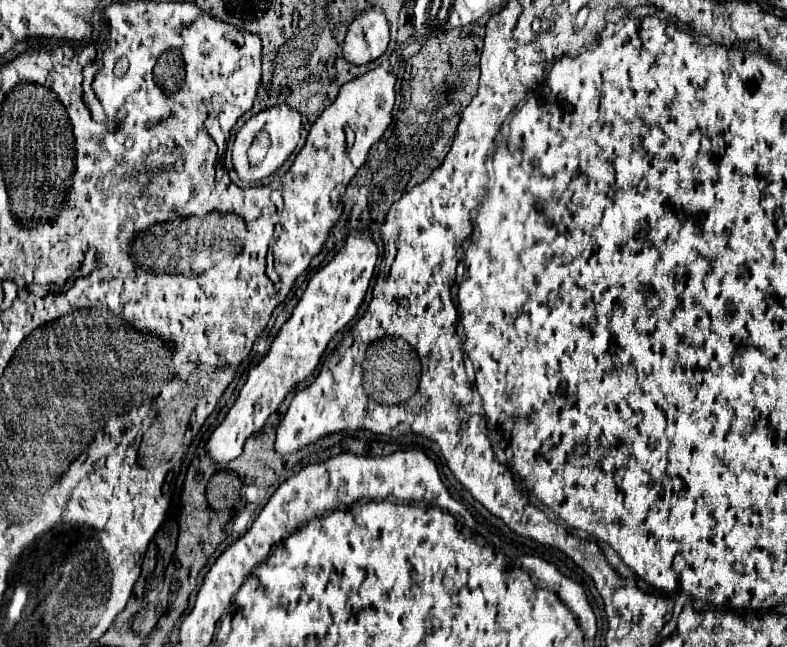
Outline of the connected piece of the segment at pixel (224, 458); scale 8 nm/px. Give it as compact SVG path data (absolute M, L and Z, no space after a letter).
M350 232L346 238L346 246L334 256L334 260L312 276L304 296L300 298L288 322L280 328L268 354L256 368L250 370L236 404L210 436L206 448L214 462L230 462L238 458L248 436L258 432L268 416L278 410L284 396L314 372L328 342L358 314L370 286L376 258L378 250L372 240L372 232Z

